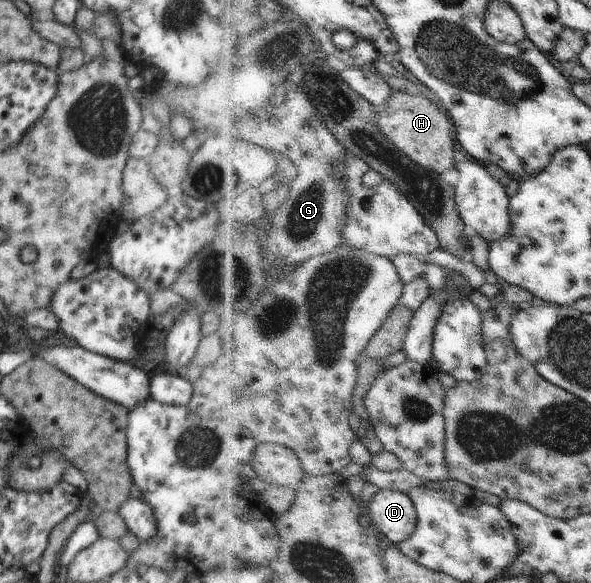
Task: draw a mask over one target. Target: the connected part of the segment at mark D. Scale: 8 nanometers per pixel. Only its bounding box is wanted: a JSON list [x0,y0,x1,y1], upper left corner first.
[368,489,419,544]

